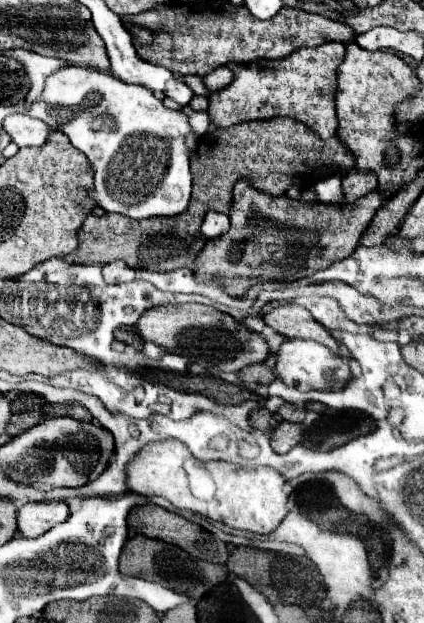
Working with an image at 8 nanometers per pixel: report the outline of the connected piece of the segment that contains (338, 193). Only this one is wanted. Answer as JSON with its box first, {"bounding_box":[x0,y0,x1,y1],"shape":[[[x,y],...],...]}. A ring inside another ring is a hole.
{"bounding_box":[313,175,345,203],"shape":[[[337,175],[317,181],[313,191],[321,203],[341,203],[345,199],[343,183],[341,183],[341,177],[337,177]]]}

